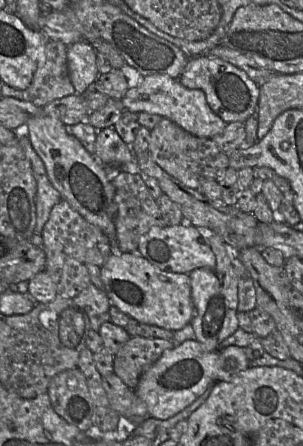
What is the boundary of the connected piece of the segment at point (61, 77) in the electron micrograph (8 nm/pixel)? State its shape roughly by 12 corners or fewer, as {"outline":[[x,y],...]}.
{"outline":[[48,39],[24,100],[45,106],[76,94],[68,46]]}

